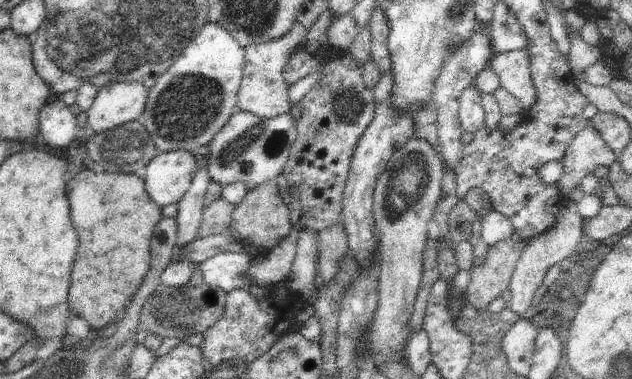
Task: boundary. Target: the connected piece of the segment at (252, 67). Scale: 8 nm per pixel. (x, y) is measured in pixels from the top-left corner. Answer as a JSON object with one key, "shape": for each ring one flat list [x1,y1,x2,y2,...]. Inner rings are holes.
{"shape":[[296,21,290,33,284,37,245,47,245,64,237,93,236,110,244,110,261,118,273,118,290,112,292,103,288,90,291,84,287,82,285,67,293,54,305,43,305,34,305,27]]}

